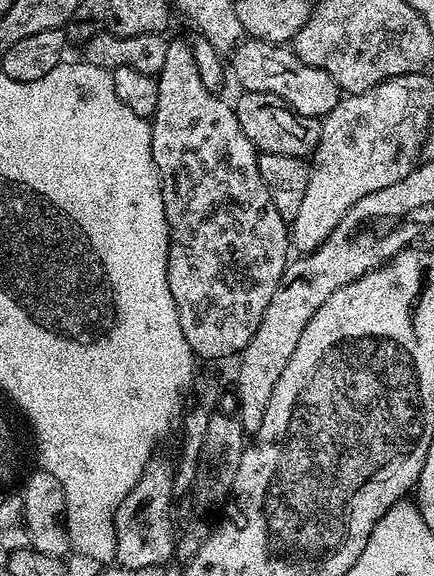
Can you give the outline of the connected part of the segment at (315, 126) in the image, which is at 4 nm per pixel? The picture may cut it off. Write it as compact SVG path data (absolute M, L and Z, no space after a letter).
M239 92L238 101L233 102L234 114L240 123L240 131L248 135L259 153L272 155L292 155L293 157L309 158L320 143L322 122L319 118L300 115L296 110L289 109L276 95L267 93Z

